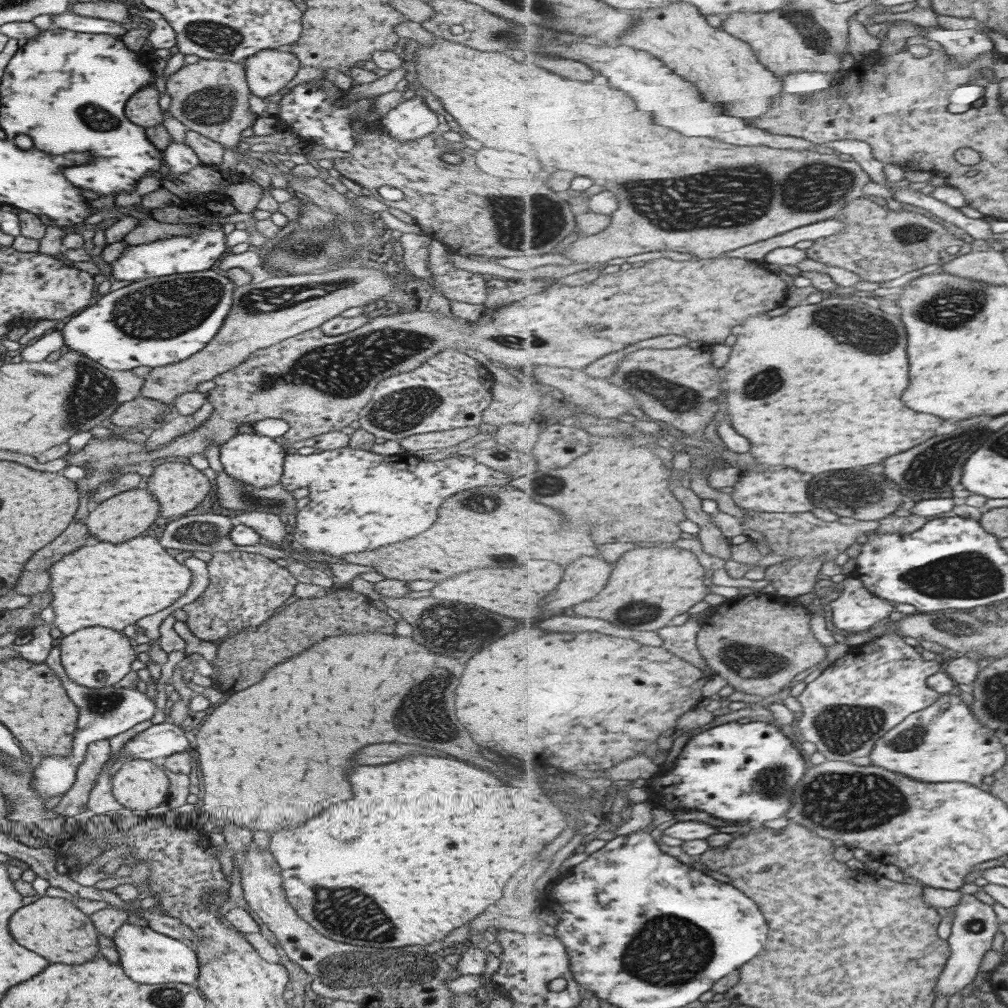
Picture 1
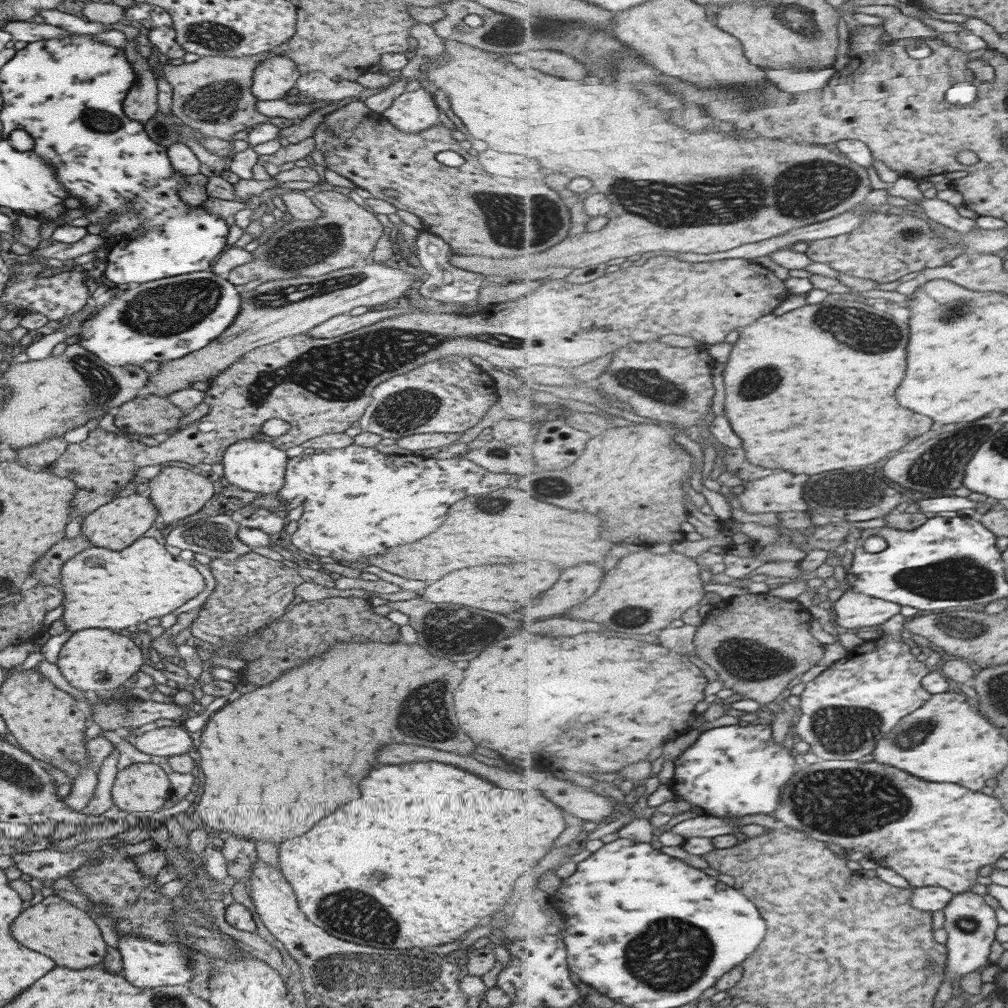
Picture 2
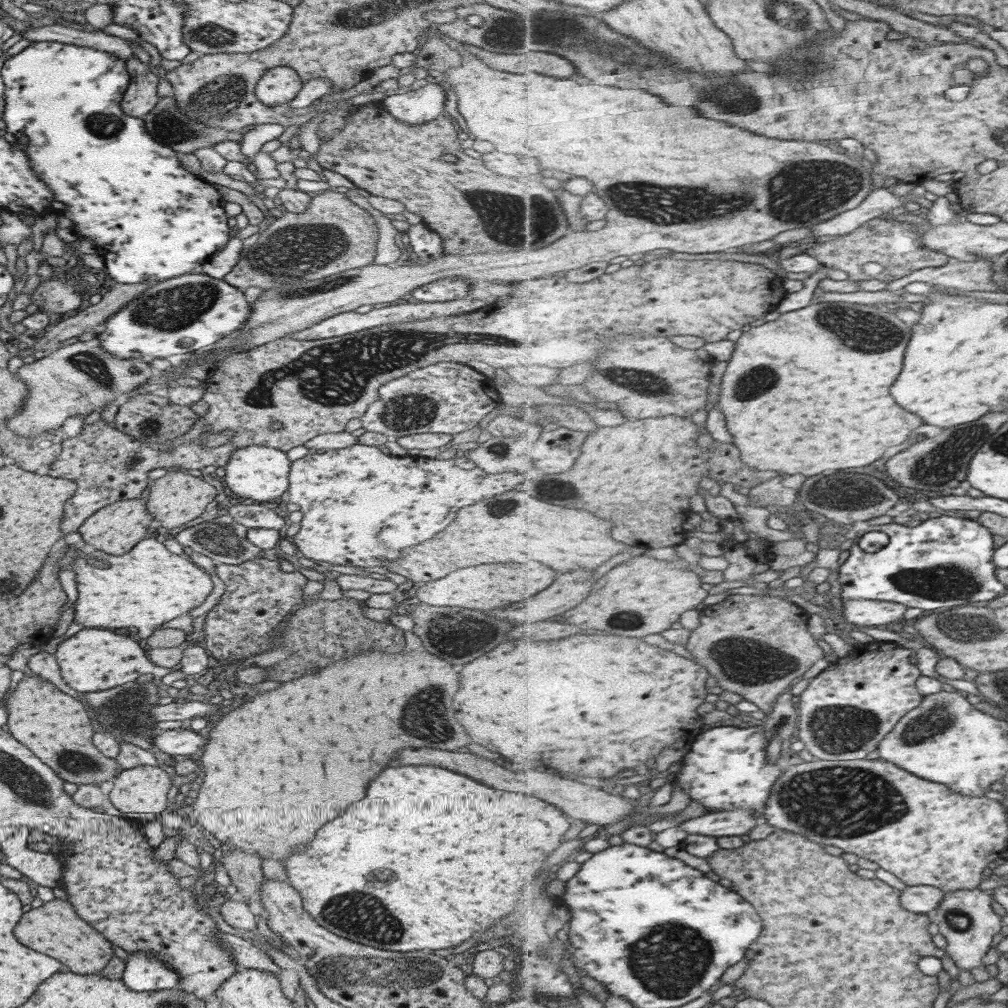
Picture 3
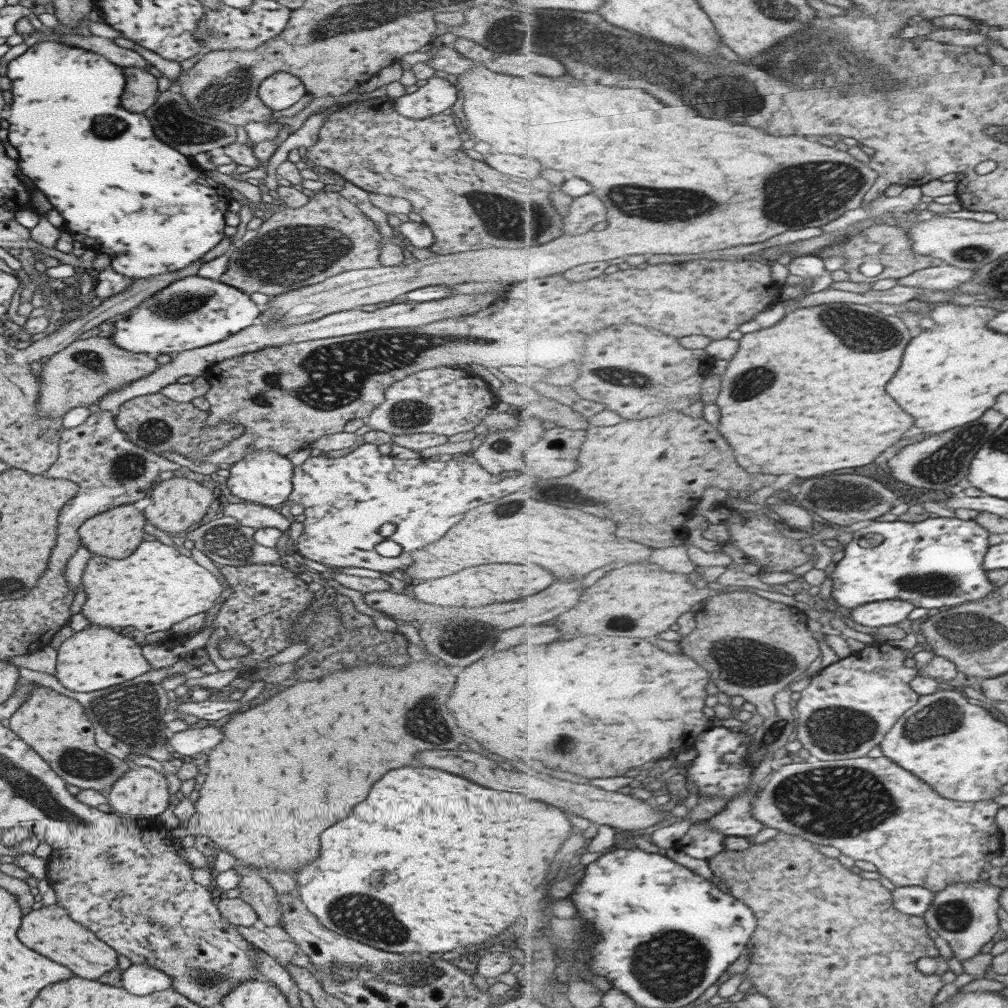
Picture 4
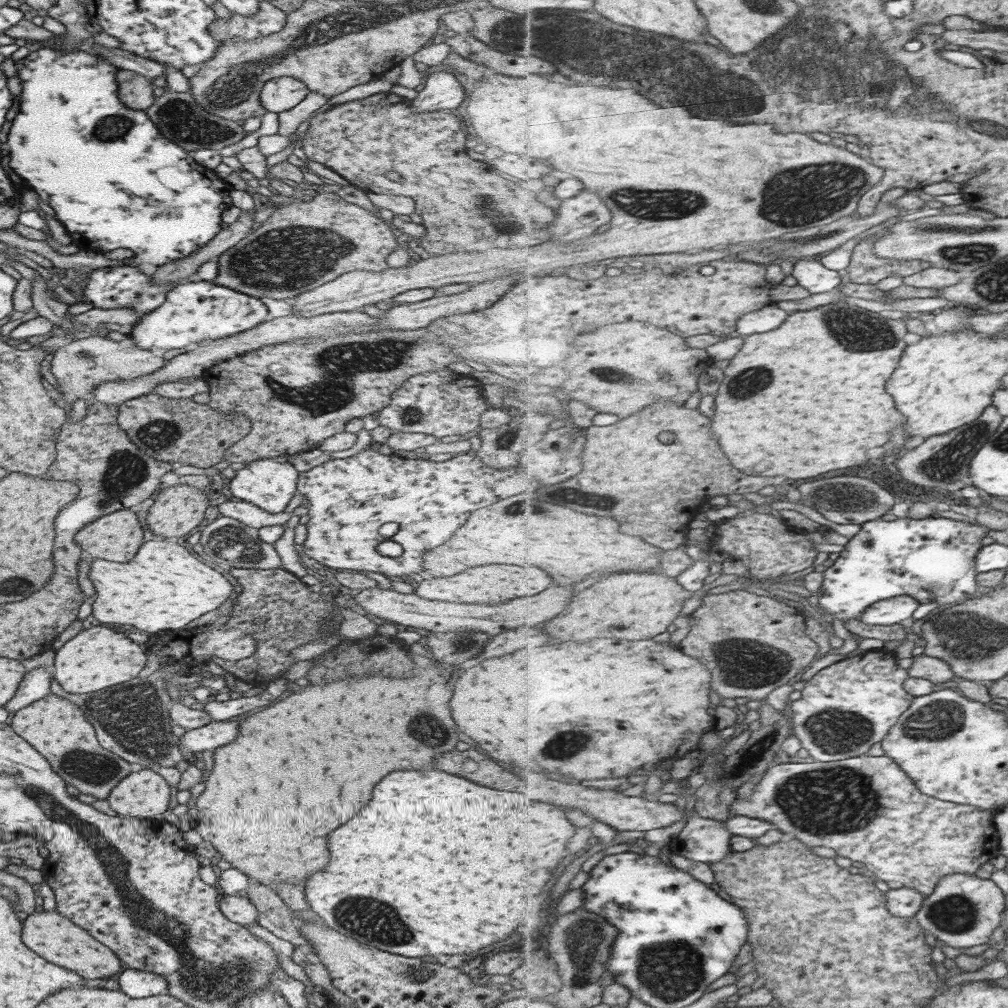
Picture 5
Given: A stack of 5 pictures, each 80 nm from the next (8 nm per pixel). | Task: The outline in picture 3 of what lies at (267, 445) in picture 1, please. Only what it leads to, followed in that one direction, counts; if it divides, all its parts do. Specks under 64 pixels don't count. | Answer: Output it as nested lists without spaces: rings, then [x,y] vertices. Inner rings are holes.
[[[243,446],[243,448],[233,451],[229,455],[229,458],[230,459],[223,466],[224,476],[221,479],[221,486],[228,492],[233,492],[243,498],[251,498],[255,503],[272,501],[285,492],[288,485],[290,461],[283,451],[267,446]]]

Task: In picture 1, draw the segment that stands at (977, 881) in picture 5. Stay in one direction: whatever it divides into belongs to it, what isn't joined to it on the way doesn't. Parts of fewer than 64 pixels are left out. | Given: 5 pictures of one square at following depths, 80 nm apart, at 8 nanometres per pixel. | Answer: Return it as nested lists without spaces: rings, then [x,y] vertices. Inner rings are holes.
[[[965,894],[962,901],[955,906],[951,935],[948,937],[952,950],[946,969],[939,977],[937,996],[953,996],[960,993],[967,984],[971,984],[979,973],[979,966],[983,962],[983,956],[993,948],[995,934],[1001,930],[1001,923],[993,906],[985,904],[971,894]]]

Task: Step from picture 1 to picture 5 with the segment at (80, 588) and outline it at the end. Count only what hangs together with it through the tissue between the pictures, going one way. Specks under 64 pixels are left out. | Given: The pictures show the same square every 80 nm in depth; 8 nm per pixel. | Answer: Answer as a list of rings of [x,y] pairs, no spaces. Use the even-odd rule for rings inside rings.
[[[151,540],[141,543],[131,562],[93,559],[87,574],[95,590],[95,600],[90,604],[91,616],[104,626],[133,624],[151,635],[182,629],[194,618],[215,610],[227,600],[233,585],[185,549],[181,541]]]

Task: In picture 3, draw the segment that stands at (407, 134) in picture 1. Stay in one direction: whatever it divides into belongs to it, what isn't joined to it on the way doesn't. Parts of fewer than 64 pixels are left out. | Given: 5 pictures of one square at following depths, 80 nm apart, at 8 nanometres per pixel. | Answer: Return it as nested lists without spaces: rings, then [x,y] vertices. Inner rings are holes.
[[[427,82],[416,90],[387,93],[383,105],[393,118],[403,124],[423,124],[440,117],[444,100],[441,87]]]

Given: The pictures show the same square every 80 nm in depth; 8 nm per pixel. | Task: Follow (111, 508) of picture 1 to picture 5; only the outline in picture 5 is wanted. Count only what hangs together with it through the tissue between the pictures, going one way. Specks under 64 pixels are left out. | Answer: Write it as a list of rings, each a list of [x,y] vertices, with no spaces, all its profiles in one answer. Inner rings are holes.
[[[133,508],[113,511],[101,515],[93,522],[86,524],[74,534],[74,541],[81,547],[82,554],[89,559],[111,560],[111,562],[127,562],[134,557],[143,542],[143,530]]]

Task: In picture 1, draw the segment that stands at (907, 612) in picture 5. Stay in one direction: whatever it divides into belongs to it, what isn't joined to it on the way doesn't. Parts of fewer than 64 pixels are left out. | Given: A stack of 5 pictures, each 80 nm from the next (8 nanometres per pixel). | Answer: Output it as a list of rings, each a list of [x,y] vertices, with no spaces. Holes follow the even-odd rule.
[[[845,578],[840,588],[840,597],[830,606],[833,625],[841,633],[865,632],[893,612],[887,599],[874,595],[858,578]]]

